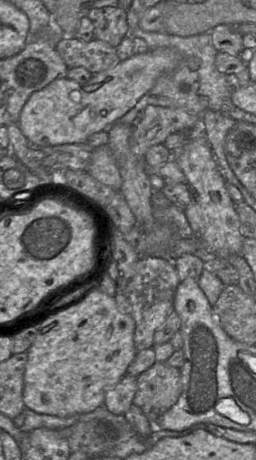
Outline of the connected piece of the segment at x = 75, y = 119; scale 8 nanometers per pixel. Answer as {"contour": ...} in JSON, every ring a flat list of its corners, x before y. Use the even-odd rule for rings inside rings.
{"contour":[[157,48,133,55,116,66,93,74,85,83,60,78,34,92,23,106,18,126,34,148,86,143,89,136,110,126,132,109,163,74,172,72,182,59,173,48]]}

